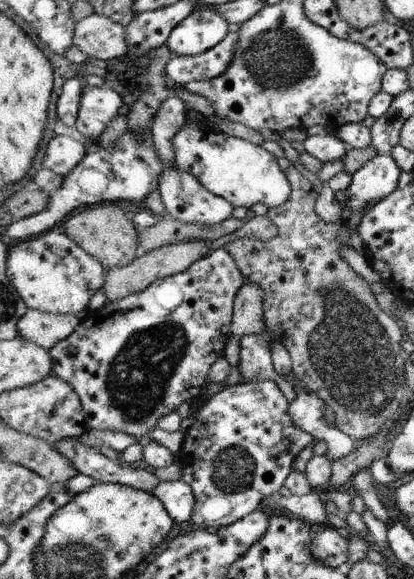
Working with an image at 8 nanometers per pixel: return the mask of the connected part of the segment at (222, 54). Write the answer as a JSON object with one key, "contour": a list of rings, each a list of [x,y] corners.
{"contour":[[[234,27],[222,42],[202,54],[174,55],[167,63],[165,75],[171,77],[175,83],[180,83],[182,87],[190,81],[211,81],[227,71],[237,41],[239,41],[239,29]]]}

